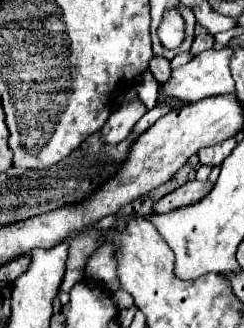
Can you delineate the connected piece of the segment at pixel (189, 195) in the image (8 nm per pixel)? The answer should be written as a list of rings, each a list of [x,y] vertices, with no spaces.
[[[189,180],[187,184],[183,184],[181,188],[169,192],[167,196],[163,196],[161,200],[157,200],[153,204],[153,212],[155,214],[165,214],[165,212],[173,212],[177,208],[185,208],[185,206],[193,206],[199,200],[203,200],[213,188],[213,182],[199,182],[199,180]]]

